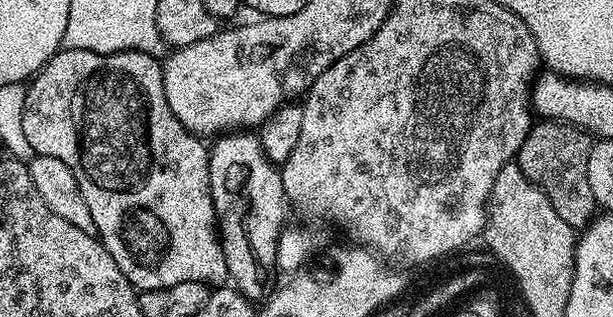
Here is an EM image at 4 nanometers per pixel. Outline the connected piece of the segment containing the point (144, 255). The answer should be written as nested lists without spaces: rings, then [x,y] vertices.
[[[64,48],[54,53],[47,64],[32,77],[27,90],[26,106],[22,110],[22,130],[30,142],[33,153],[62,158],[62,162],[66,162],[66,166],[74,170],[74,178],[78,178],[78,190],[82,190],[82,199],[90,210],[90,218],[94,218],[96,236],[106,246],[110,258],[118,262],[118,270],[126,274],[133,288],[145,292],[178,286],[178,282],[202,282],[209,286],[224,286],[229,283],[226,258],[220,245],[218,221],[210,190],[210,166],[208,165],[210,148],[196,133],[188,132],[186,126],[178,122],[174,110],[170,110],[170,102],[166,98],[164,89],[164,70],[157,57],[145,52],[115,52],[109,56],[100,56],[90,50]]]

